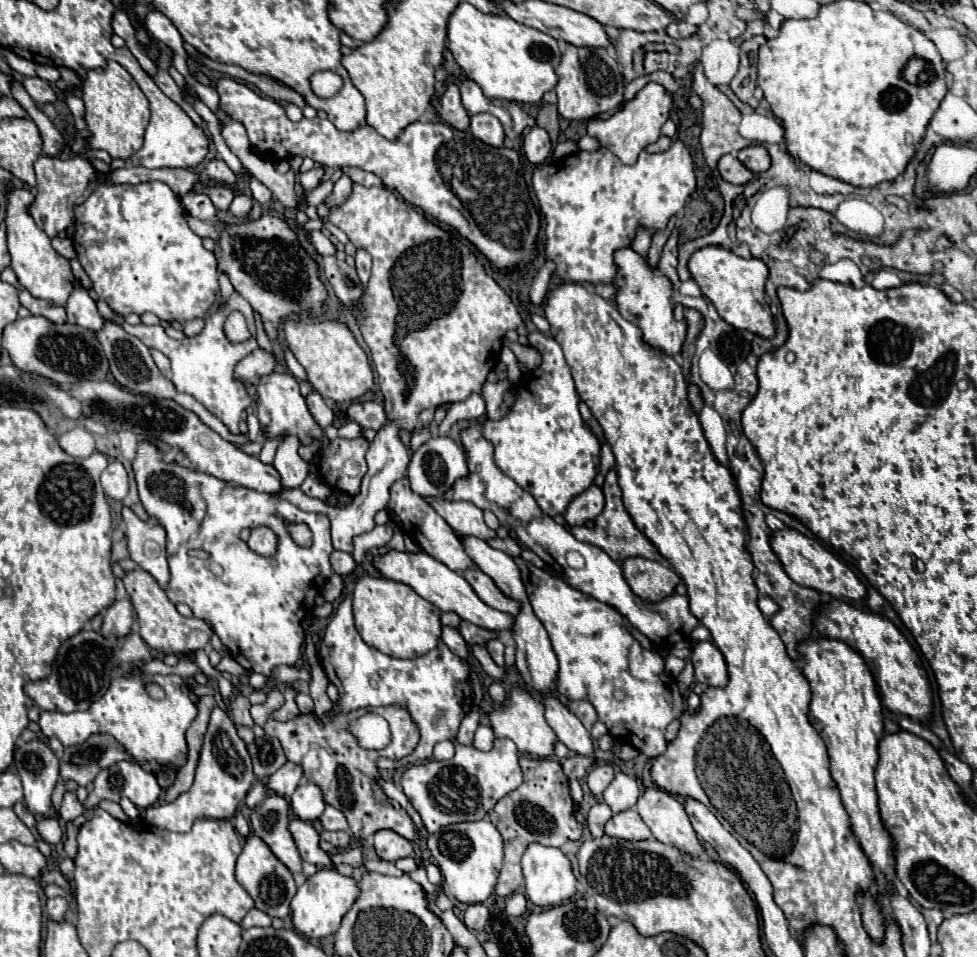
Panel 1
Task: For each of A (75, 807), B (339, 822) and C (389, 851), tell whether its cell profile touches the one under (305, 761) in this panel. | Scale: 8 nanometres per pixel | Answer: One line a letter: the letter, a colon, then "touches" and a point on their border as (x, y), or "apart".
A: apart
B: touches (342, 814)
C: touches (394, 832)

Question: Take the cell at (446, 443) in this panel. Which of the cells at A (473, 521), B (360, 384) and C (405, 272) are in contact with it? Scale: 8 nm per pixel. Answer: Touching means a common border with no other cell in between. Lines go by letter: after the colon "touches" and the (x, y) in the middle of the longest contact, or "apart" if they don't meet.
A: touches (435, 498)
B: apart
C: touches (406, 465)

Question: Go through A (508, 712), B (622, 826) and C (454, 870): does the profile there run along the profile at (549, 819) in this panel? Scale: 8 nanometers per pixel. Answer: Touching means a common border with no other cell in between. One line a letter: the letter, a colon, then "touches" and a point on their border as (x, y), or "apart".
A: touches (536, 757)
B: apart
C: touches (503, 850)

